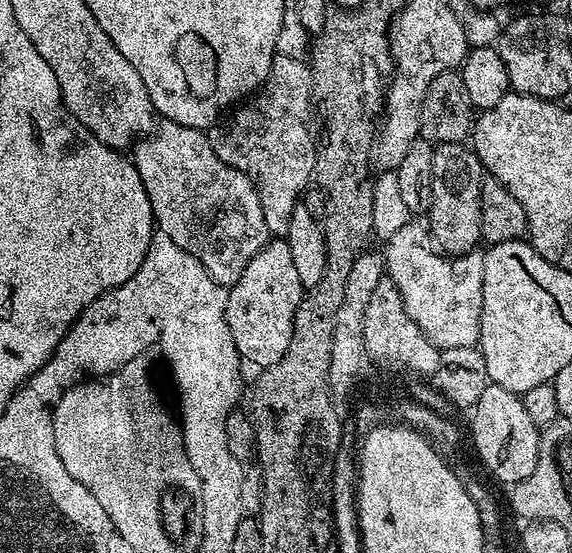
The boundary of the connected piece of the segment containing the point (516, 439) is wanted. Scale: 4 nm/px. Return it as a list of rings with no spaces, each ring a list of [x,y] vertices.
[[[491,384],[484,388],[480,400],[476,400],[473,414],[470,430],[474,433],[474,446],[478,449],[479,460],[505,484],[513,484],[532,476],[540,456],[540,428],[532,424],[521,397],[508,392],[508,388]]]

